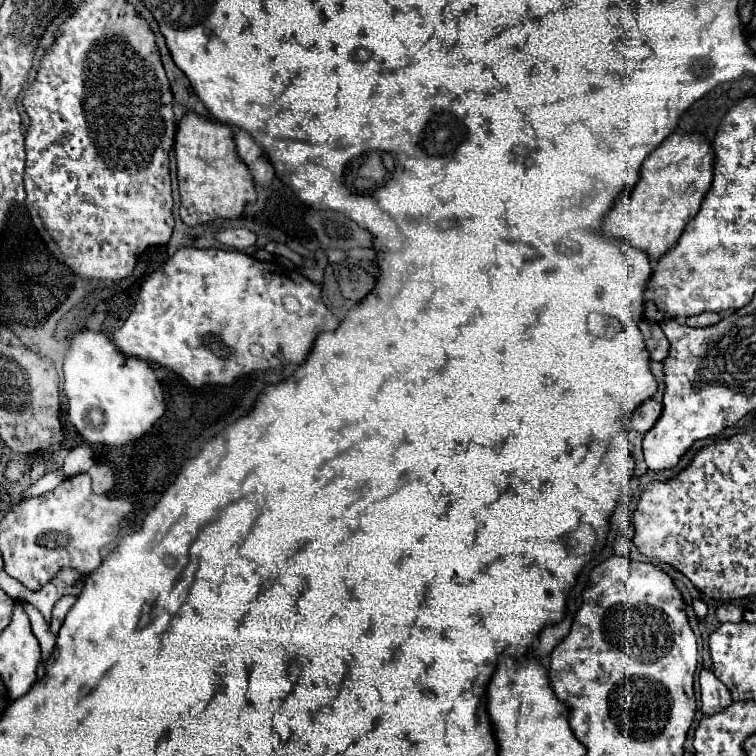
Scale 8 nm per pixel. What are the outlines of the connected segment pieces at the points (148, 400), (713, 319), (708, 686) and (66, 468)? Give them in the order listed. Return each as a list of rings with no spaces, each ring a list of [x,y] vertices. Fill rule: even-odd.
[[[81,331],[71,339],[65,365],[69,421],[89,443],[123,447],[141,439],[165,413],[161,385],[147,361],[123,355],[103,333]]]
[[[701,313],[697,317],[691,317],[687,321],[687,325],[691,325],[691,327],[709,327],[709,325],[719,323],[719,321],[721,321],[721,317],[717,313]]]
[[[701,671],[701,711],[703,715],[725,711],[729,703],[733,703],[729,689],[711,671]]]
[[[88,444],[75,447],[65,458],[62,471],[66,477],[87,472],[94,464],[94,458]]]

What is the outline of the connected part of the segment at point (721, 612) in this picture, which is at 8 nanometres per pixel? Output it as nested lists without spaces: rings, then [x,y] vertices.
[[[725,603],[725,605],[721,605],[717,611],[715,611],[715,615],[717,615],[717,619],[721,621],[721,623],[725,623],[725,621],[741,621],[743,619],[743,611],[739,609],[739,607],[735,607],[733,603]]]

